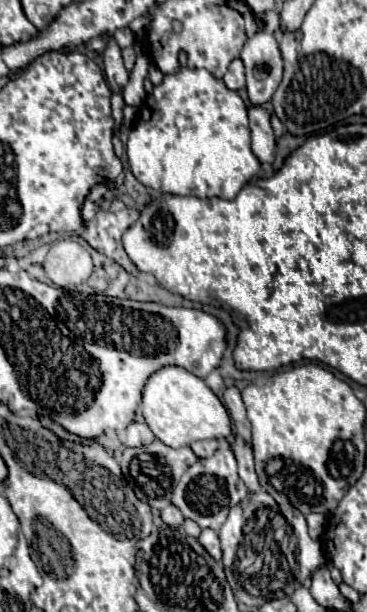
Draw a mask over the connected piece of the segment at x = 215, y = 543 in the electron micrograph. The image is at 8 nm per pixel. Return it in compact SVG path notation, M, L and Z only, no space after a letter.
M202 530L202 534L198 536L198 542L206 548L206 552L216 562L220 562L220 556L222 556L222 552L220 552L220 540L218 540L218 534L214 530Z

